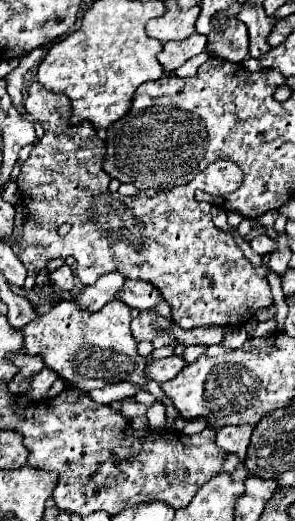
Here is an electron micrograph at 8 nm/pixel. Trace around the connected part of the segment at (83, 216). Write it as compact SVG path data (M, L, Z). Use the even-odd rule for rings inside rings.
M33 81L27 89L25 107L29 115L35 117L45 129L43 139L33 147L29 159L21 165L21 175L17 179L21 199L29 213L23 225L23 241L27 249L19 251L19 259L27 269L41 271L51 259L73 257L77 263L77 275L83 285L93 285L101 275L113 271L121 273L127 279L147 281L157 287L163 299L171 305L171 317L181 329L195 329L205 325L243 325L255 315L257 309L269 307L273 303L271 287L265 279L267 267L263 265L259 269L253 269L253 265L241 253L235 255L233 237L213 225L211 203L201 203L195 199L195 191L199 189L215 197L236 191L244 177L237 163L215 161L187 185L175 187L171 191L143 191L137 197L123 197L119 193L107 191L111 177L101 169L105 143L97 137L97 131L89 121L81 121L77 125L71 123L73 113L67 95L51 93L37 81ZM63 223L71 225L71 231L65 237L57 233L59 225Z

